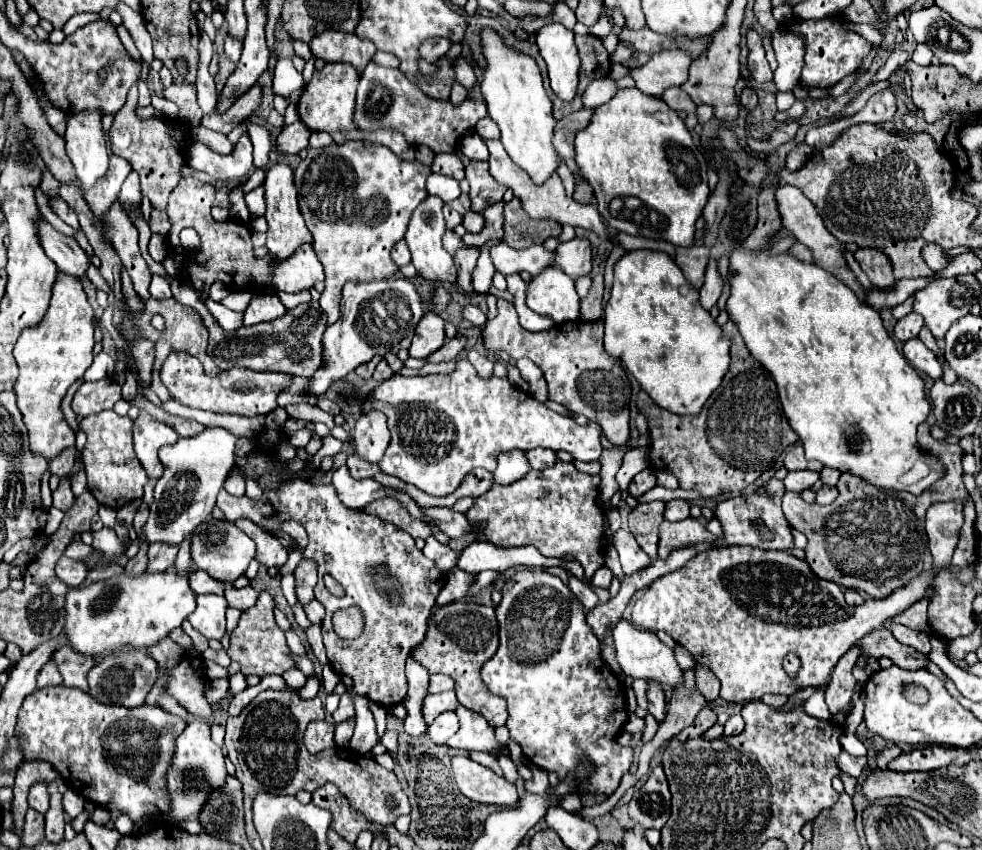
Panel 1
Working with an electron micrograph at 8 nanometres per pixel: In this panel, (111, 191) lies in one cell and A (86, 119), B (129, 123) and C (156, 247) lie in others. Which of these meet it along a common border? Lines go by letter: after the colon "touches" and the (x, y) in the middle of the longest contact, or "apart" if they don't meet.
A: touches (100, 178)
B: touches (124, 158)
C: apart

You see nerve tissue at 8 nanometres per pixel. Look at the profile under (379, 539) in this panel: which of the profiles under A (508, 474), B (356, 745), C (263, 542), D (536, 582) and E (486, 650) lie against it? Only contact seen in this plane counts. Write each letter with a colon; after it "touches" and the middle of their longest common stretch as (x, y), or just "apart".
A: apart
B: touches (359, 694)
C: touches (252, 521)
D: apart
E: touches (425, 630)

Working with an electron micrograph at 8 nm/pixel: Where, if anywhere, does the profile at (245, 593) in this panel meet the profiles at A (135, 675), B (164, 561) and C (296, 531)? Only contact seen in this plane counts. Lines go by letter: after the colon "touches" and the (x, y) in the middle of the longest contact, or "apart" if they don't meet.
A: apart
B: apart
C: apart

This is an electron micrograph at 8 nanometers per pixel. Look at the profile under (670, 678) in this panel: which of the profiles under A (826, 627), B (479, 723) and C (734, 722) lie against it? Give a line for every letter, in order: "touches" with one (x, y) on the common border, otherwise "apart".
A: touches (641, 628)
B: apart
C: apart

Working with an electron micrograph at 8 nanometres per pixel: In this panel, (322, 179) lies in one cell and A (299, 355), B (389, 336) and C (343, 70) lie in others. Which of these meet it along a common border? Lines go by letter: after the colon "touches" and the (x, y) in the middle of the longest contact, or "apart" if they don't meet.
A: touches (323, 312)
B: touches (343, 287)
C: touches (376, 144)

